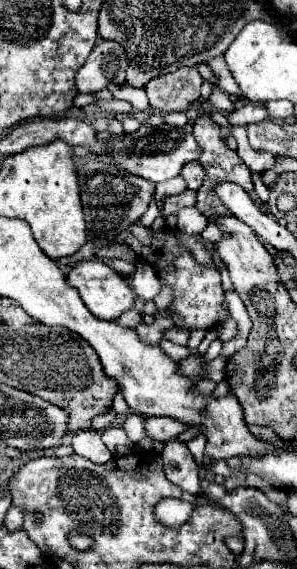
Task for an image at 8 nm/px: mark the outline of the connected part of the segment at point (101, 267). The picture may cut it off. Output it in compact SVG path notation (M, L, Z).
M91 258L91 260L85 260L85 262L79 262L79 264L71 266L65 282L69 286L77 288L77 292L79 292L81 300L85 302L85 306L89 308L89 312L93 316L101 318L101 320L115 320L117 316L121 316L123 312L133 308L135 294L129 288L129 284L125 282L125 278L115 274L105 262L101 262L97 258Z

